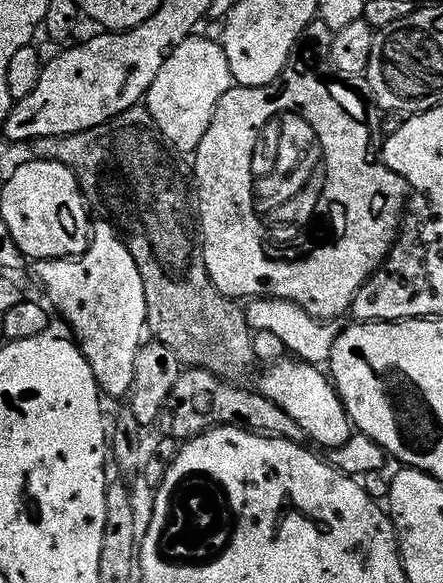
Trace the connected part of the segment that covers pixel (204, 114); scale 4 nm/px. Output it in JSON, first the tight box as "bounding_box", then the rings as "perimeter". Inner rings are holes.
{"bounding_box":[146,36,234,155],"perimeter":[[[198,36],[188,37],[168,53],[146,98],[148,114],[156,120],[156,125],[162,131],[162,135],[166,135],[168,142],[184,155],[195,154],[196,150],[200,148],[201,141],[209,136],[212,120],[216,118],[216,109],[220,105],[220,100],[234,87],[230,63],[224,54],[223,44],[216,42],[215,45],[214,42]]]}

